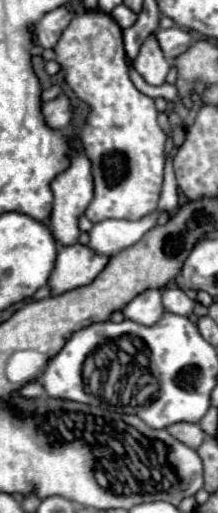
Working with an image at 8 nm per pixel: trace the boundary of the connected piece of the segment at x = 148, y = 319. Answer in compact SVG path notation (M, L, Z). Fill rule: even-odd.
M146 289L124 307L126 319L134 319L136 323L142 325L154 325L162 317L162 313L164 307L162 307L160 289Z

